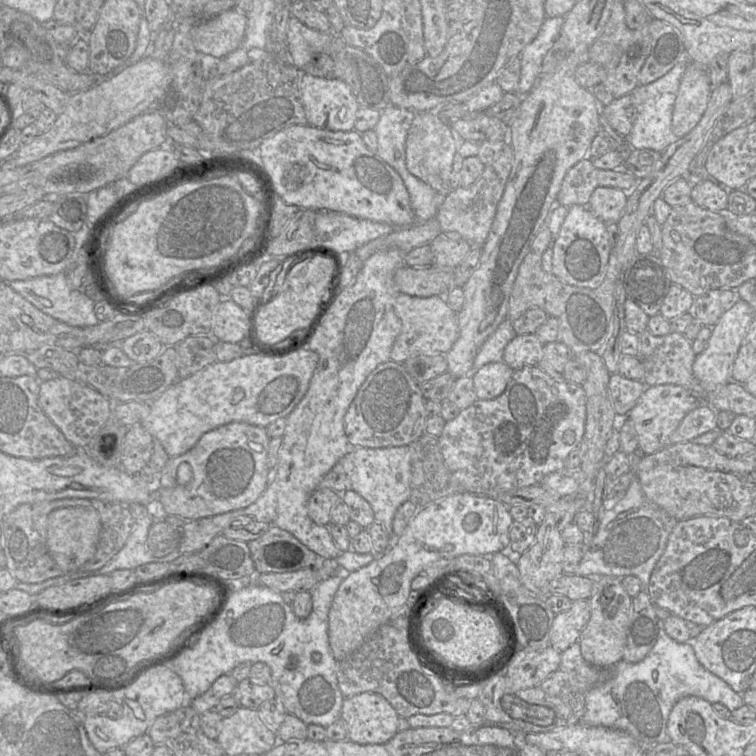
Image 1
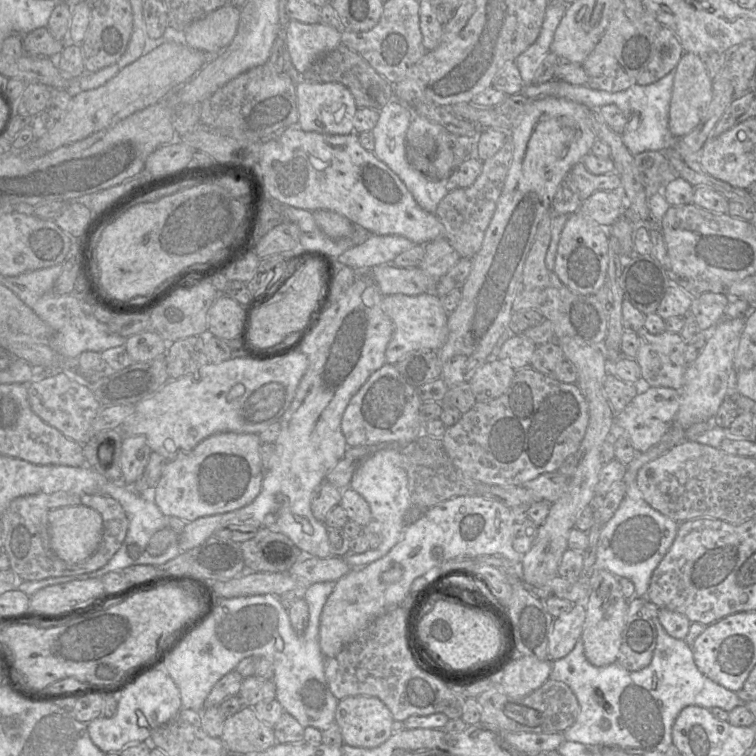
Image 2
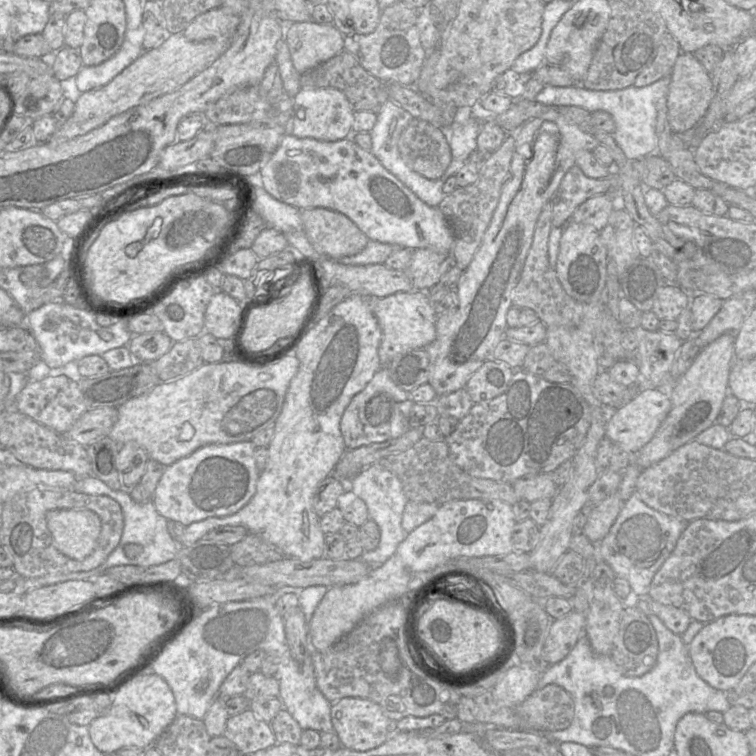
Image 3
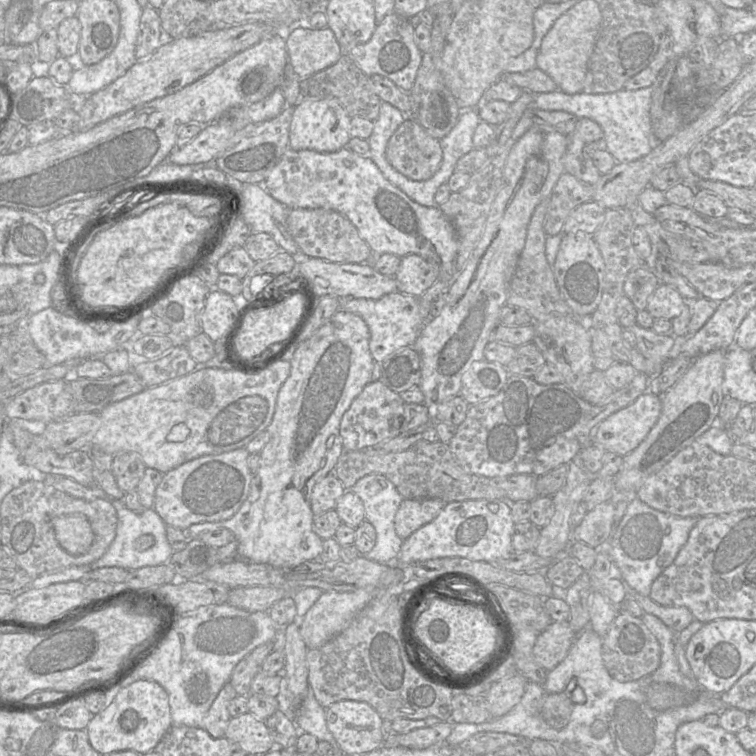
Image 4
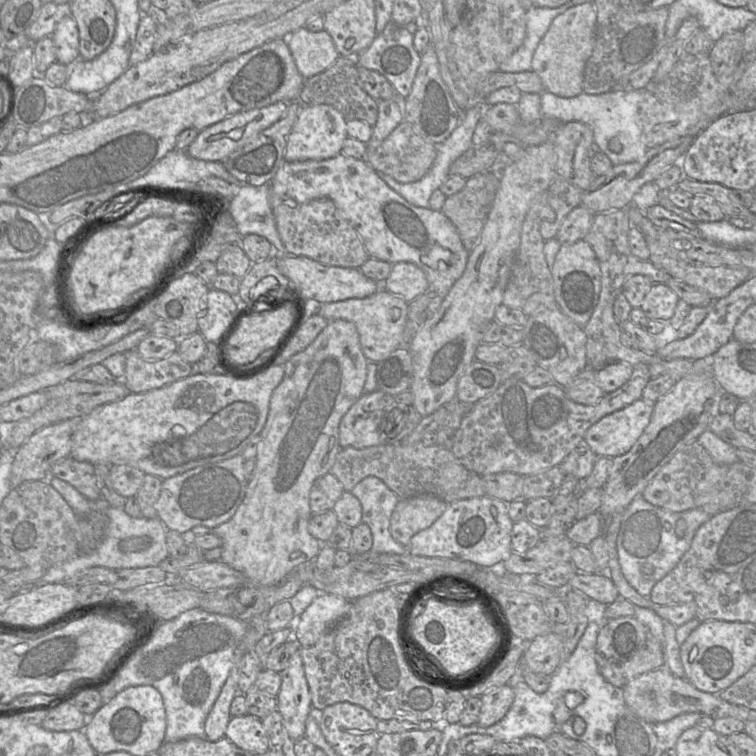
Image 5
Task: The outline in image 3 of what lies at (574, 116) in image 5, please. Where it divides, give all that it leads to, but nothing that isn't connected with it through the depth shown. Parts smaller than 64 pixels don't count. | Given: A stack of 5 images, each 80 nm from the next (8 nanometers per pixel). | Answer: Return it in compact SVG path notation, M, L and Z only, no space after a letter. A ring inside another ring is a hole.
M671 74L644 87L632 85L620 90L589 90L581 84L568 87L545 86L534 100L546 106L575 106L590 113L605 111L611 114L616 126L612 134L616 143L628 159L642 159L658 151L656 104L668 96L670 82Z

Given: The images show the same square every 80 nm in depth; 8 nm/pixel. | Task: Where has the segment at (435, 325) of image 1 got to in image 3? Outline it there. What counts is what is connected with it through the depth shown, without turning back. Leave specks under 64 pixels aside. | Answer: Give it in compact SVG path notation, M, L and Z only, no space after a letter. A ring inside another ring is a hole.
M413 290L397 292L383 298L365 298L382 332L378 348L381 367L388 365L396 355L408 350L424 348L435 339L437 315L425 291Z

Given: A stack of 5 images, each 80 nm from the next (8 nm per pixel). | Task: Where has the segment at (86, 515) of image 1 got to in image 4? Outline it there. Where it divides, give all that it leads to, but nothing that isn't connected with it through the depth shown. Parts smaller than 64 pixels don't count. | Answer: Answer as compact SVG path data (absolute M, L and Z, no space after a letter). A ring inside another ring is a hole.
M82 514L58 516L52 519L55 537L69 554L78 556L90 549L94 533L88 519Z

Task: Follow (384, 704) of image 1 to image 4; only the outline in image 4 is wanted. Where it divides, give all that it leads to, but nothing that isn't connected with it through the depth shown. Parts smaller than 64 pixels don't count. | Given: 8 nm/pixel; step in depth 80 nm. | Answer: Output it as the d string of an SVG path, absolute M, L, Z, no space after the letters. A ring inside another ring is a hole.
M341 700L325 711L328 730L345 755L362 755L382 746L383 719L368 703Z

